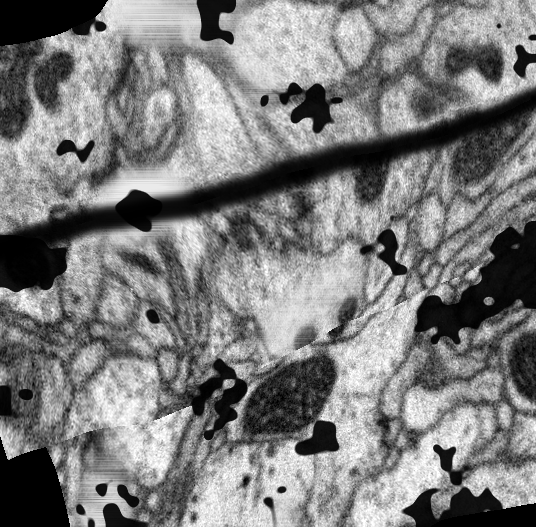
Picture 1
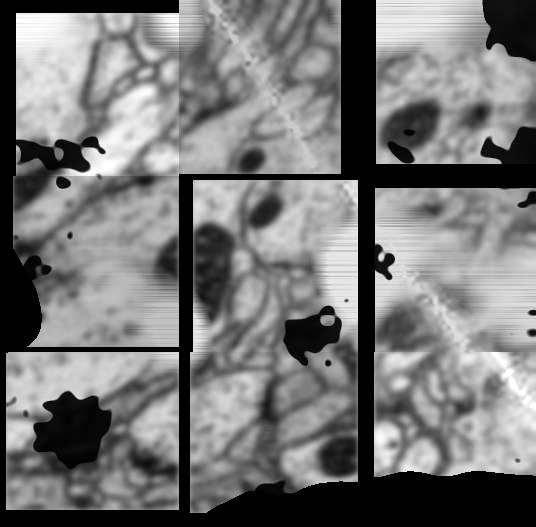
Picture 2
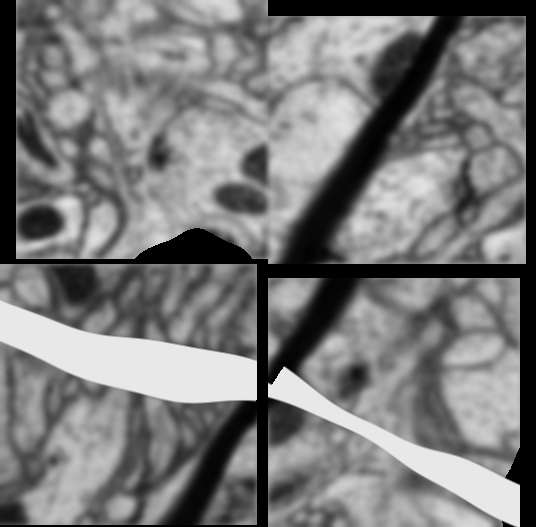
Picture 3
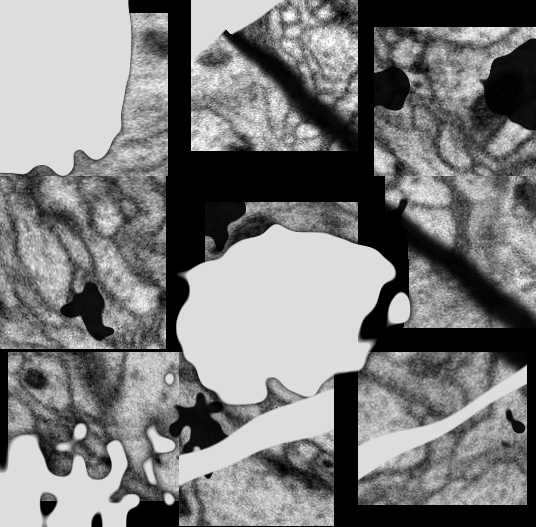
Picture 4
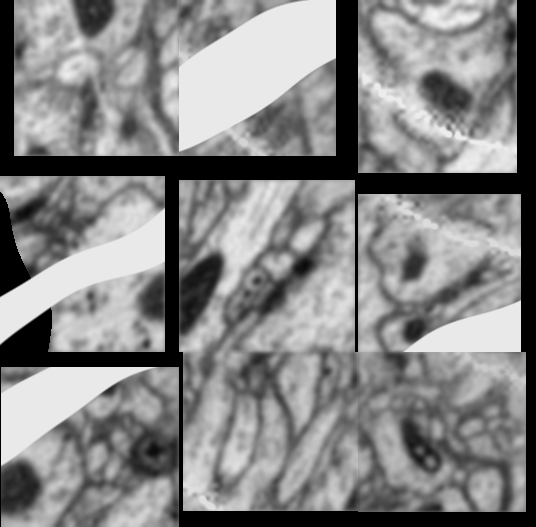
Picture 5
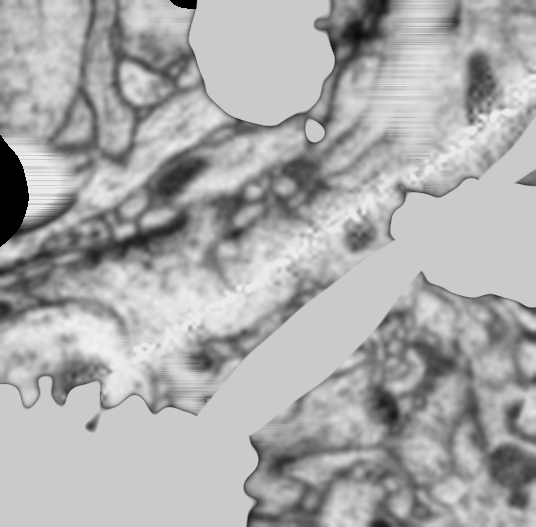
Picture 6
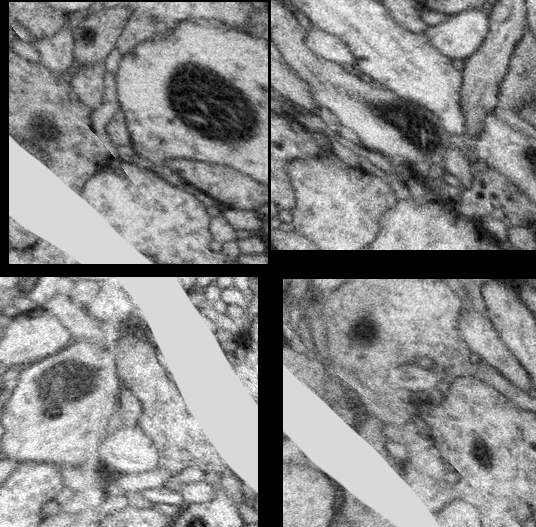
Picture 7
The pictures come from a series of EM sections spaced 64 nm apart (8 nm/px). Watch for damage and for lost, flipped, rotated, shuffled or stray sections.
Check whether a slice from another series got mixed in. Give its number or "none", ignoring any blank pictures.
none

